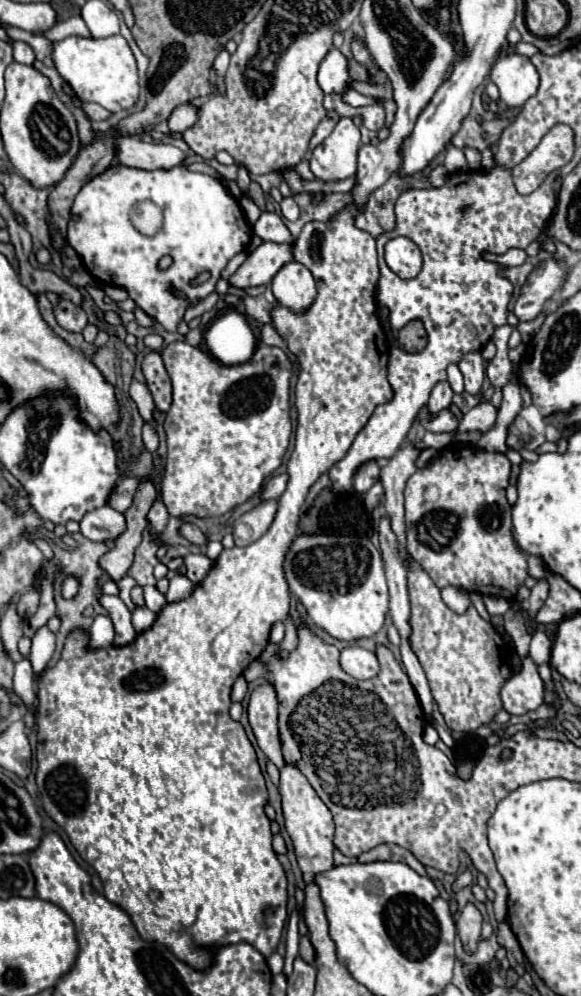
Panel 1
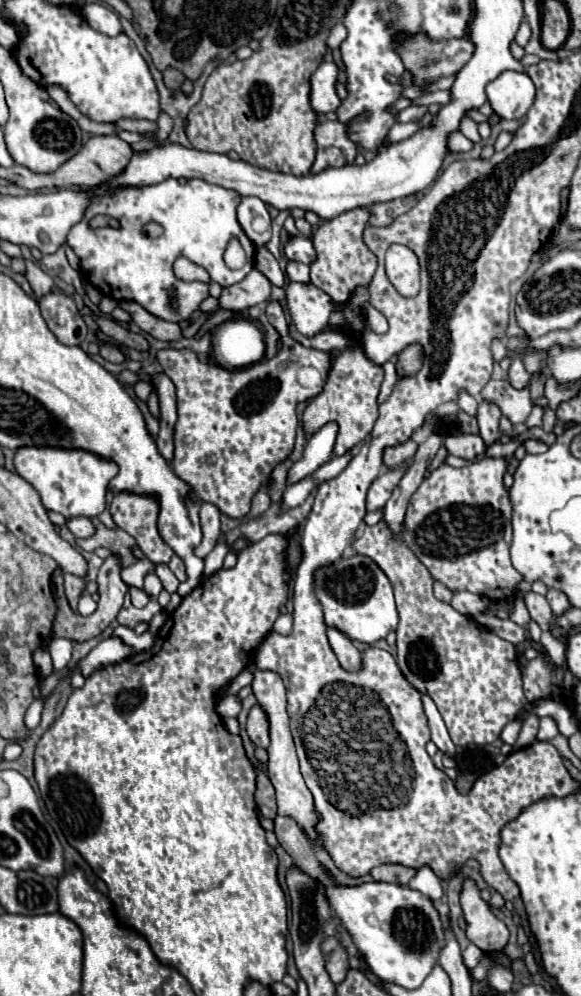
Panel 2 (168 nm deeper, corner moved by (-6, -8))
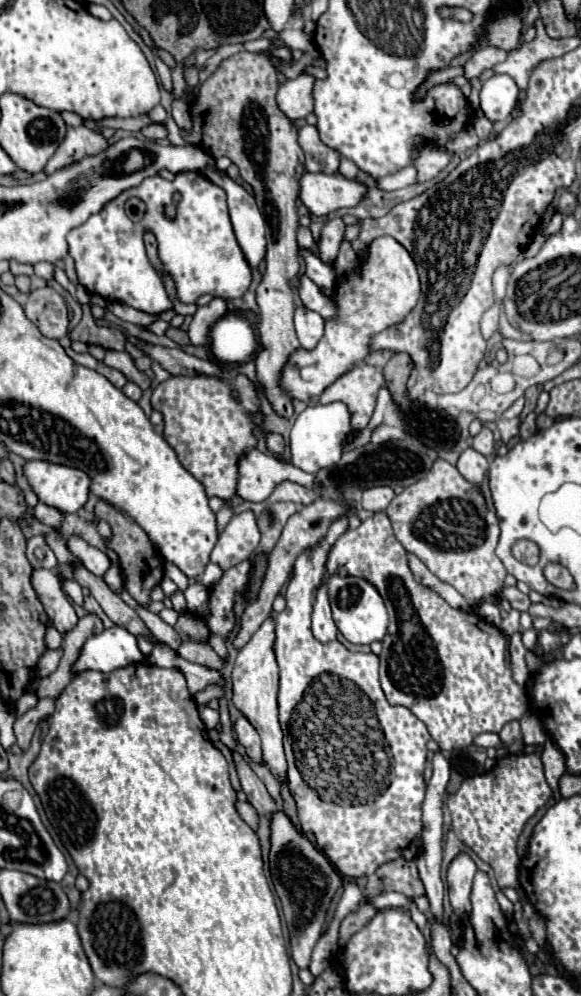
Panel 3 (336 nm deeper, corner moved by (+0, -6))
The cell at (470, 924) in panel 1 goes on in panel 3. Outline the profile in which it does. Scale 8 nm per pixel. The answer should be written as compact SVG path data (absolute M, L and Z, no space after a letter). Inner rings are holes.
M459 853L447 871L447 891L449 891L449 901L451 901L451 909L459 915L459 917L467 917L471 911L471 885L473 885L473 877L475 877L475 863L467 853Z

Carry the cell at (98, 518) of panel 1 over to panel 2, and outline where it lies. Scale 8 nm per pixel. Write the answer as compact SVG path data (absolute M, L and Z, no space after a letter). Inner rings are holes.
M87 517L67 519L67 527L71 529L71 533L73 533L75 537L83 537L83 539L93 537L93 535L95 535L95 531L97 531L97 527L93 525L93 521L91 521L91 519L87 519Z

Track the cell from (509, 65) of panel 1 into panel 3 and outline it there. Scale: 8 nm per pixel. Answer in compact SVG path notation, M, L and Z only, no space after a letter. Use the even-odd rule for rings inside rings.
M493 75L481 87L481 111L489 121L501 121L517 105L517 85L509 75Z

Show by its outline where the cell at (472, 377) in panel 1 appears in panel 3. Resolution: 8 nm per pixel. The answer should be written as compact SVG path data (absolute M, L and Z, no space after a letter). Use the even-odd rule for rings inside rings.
M483 427L483 429L481 429L481 433L473 437L473 445L471 445L471 447L473 447L475 451L479 451L481 455L485 455L485 457L495 455L495 439L493 439L491 429Z

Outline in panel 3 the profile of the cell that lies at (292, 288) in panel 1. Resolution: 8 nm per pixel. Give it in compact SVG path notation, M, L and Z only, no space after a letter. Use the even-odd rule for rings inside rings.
M297 307L295 309L295 329L297 329L297 337L303 349L313 349L319 339L323 337L323 317L305 309L305 307Z

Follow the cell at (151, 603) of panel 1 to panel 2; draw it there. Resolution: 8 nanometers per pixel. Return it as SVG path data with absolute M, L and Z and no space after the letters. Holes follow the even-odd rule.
M143 559L143 561L137 561L137 563L131 565L131 567L125 567L125 569L121 571L121 577L123 577L123 581L129 583L131 587L137 587L137 589L143 591L143 577L151 571L151 567L153 567L153 563L151 563L149 559Z

